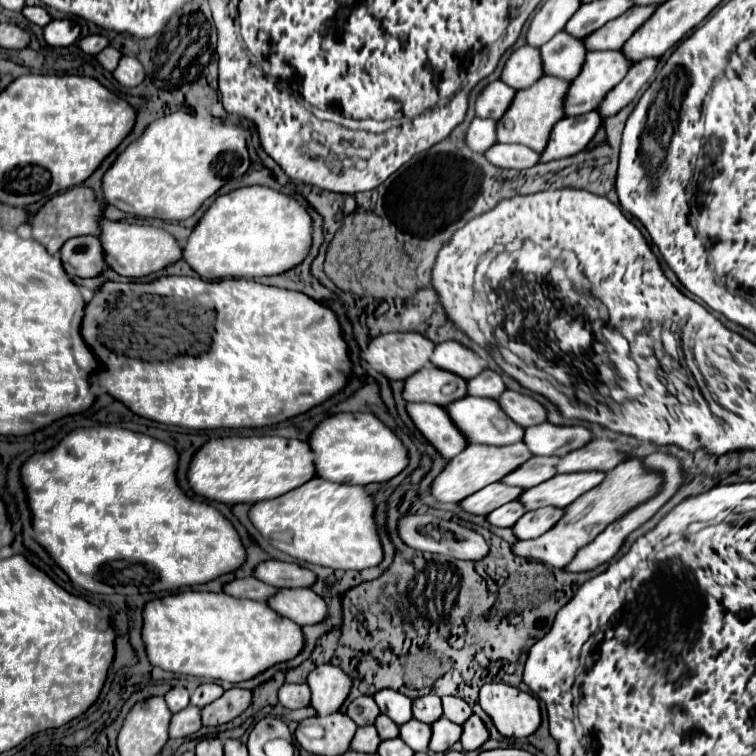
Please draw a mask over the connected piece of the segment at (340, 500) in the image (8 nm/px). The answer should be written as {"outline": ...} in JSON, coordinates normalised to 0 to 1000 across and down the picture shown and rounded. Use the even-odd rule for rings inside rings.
{"outline":[[[413,632],[370,659],[336,667],[331,688],[362,725],[410,746],[444,754],[481,754],[508,741],[495,656],[481,643]]]}

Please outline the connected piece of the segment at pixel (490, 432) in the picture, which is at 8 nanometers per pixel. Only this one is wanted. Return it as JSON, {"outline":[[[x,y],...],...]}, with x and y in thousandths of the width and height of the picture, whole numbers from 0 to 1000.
{"outline":[[[616,524],[590,537],[598,548],[598,558],[608,563],[622,585],[640,585],[651,590],[667,590],[688,585],[693,566],[667,548],[656,526]]]}

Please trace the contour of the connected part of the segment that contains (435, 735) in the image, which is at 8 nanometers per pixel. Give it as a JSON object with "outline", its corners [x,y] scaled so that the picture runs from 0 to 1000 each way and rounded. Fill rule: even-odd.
{"outline":[[[582,950],[571,958],[571,981],[569,992],[574,995],[590,995],[595,992],[611,974],[611,960],[603,955],[595,955],[593,950]]]}

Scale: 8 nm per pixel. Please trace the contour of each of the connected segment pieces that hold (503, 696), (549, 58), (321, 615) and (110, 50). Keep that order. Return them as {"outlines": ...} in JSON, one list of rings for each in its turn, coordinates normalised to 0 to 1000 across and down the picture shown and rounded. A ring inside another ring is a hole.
{"outlines":[[[[640,905],[635,913],[635,931],[659,968],[672,976],[701,974],[717,955],[717,939],[709,921],[672,905]]],[[[741,42],[735,50],[714,61],[714,66],[725,101],[738,101],[746,106],[759,106],[770,95],[778,71],[772,50],[759,50],[749,42]]],[[[376,778],[354,799],[376,817],[386,817],[399,828],[434,817],[434,799],[410,778]]],[[[143,61],[143,63],[138,63],[138,66],[130,71],[132,85],[135,85],[140,93],[146,93],[146,95],[153,93],[159,77],[161,77],[161,69],[156,69],[151,61]]]]}

